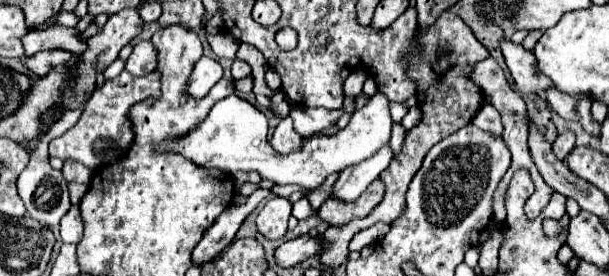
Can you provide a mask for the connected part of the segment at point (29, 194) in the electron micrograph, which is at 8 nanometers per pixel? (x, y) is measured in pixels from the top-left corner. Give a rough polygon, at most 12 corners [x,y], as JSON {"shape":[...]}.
{"shape":[[47,143],[17,179],[27,215],[53,229],[69,211],[63,173]]}

